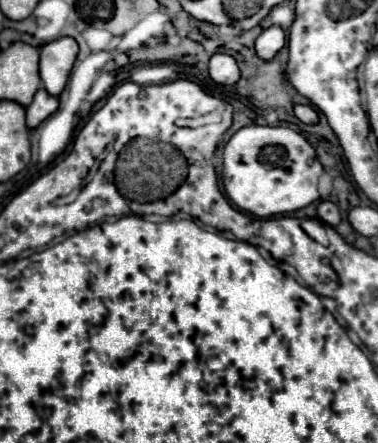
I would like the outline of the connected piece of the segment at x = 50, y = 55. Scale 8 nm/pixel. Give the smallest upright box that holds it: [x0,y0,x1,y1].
[41,38,79,96]

